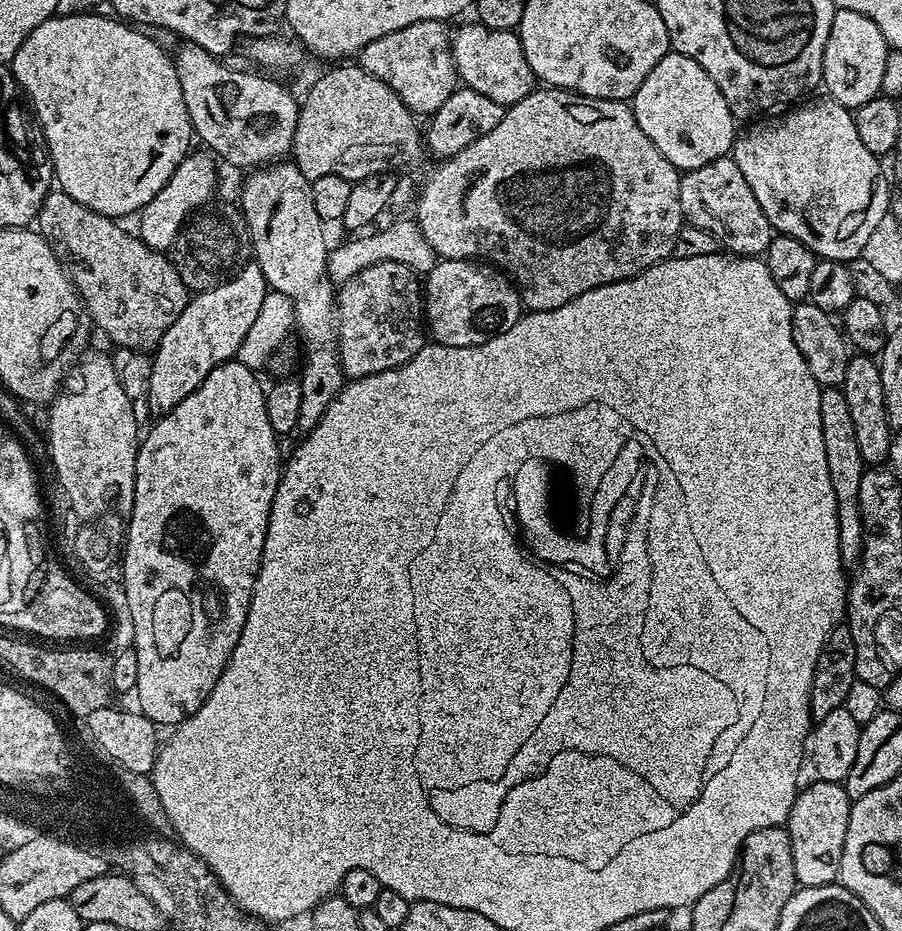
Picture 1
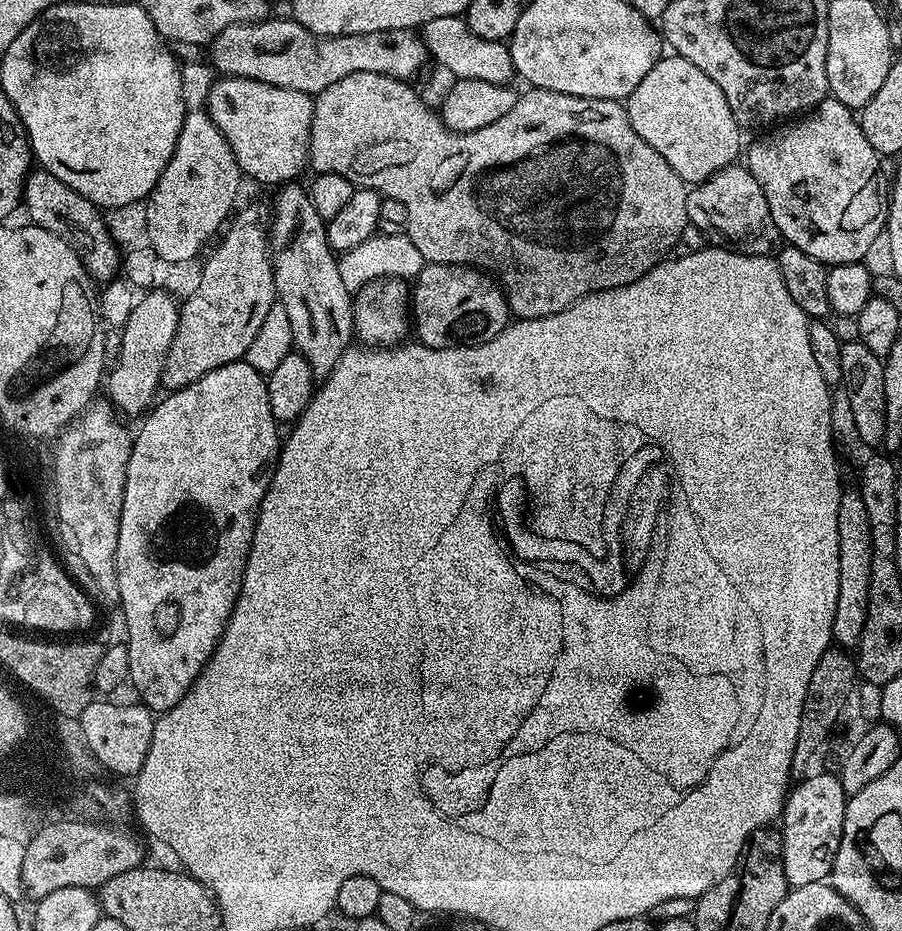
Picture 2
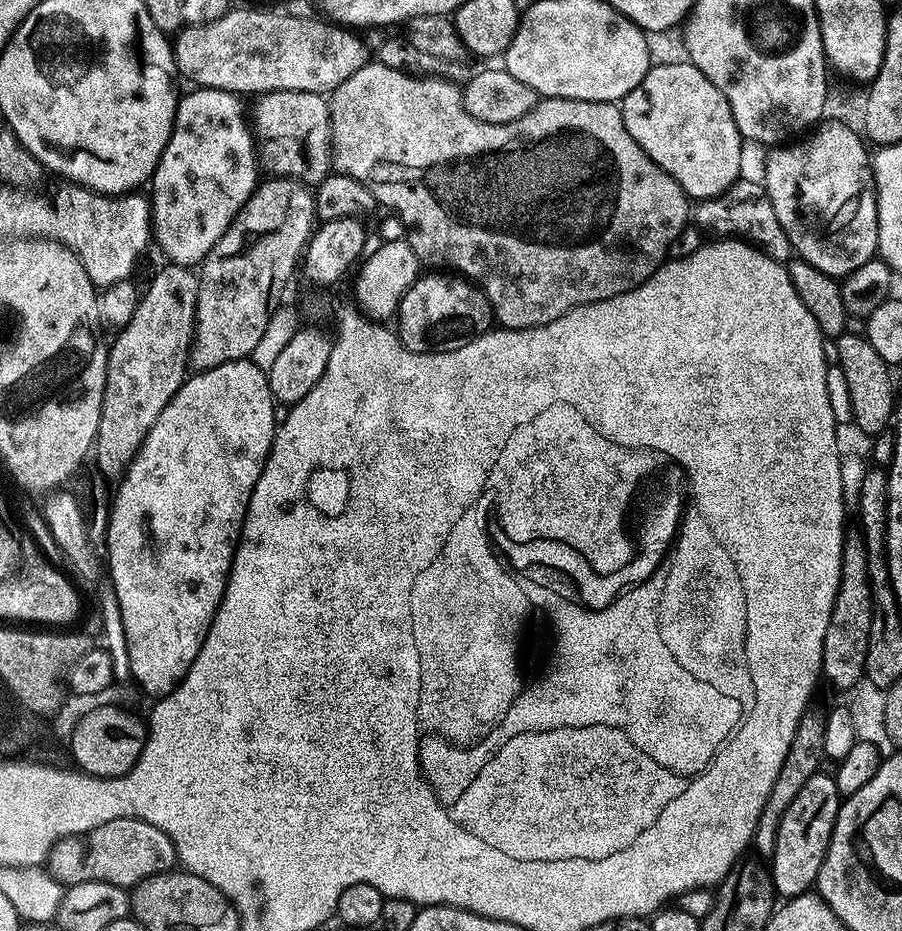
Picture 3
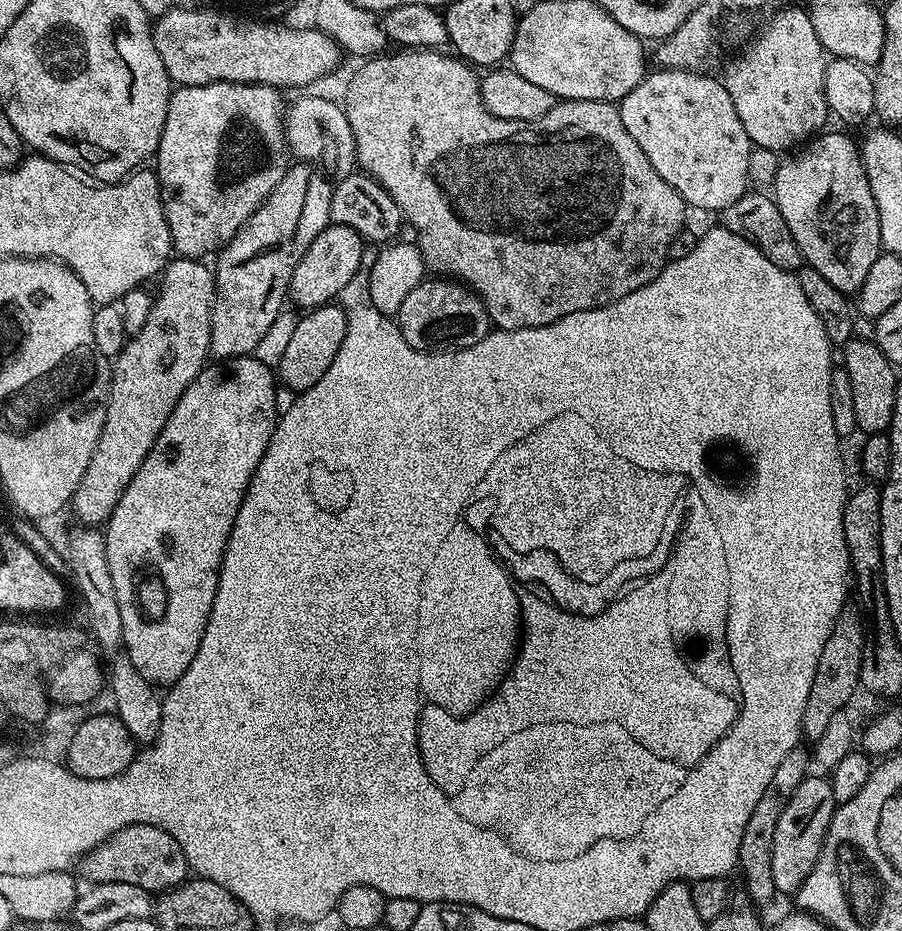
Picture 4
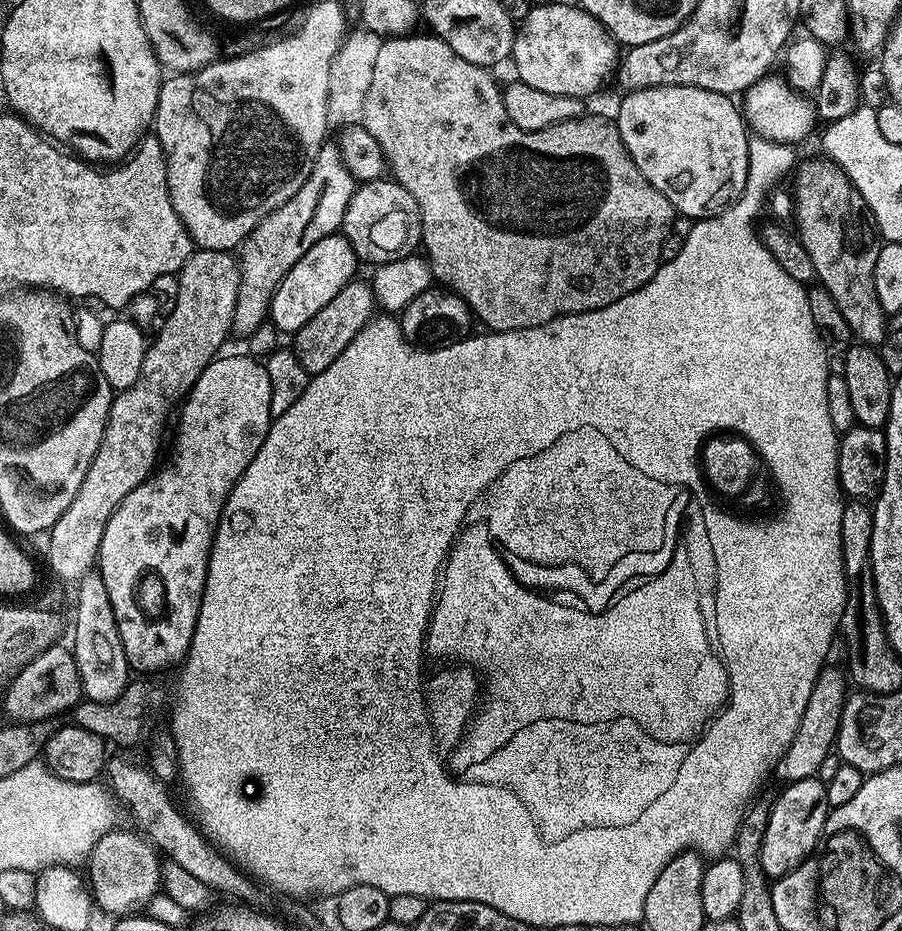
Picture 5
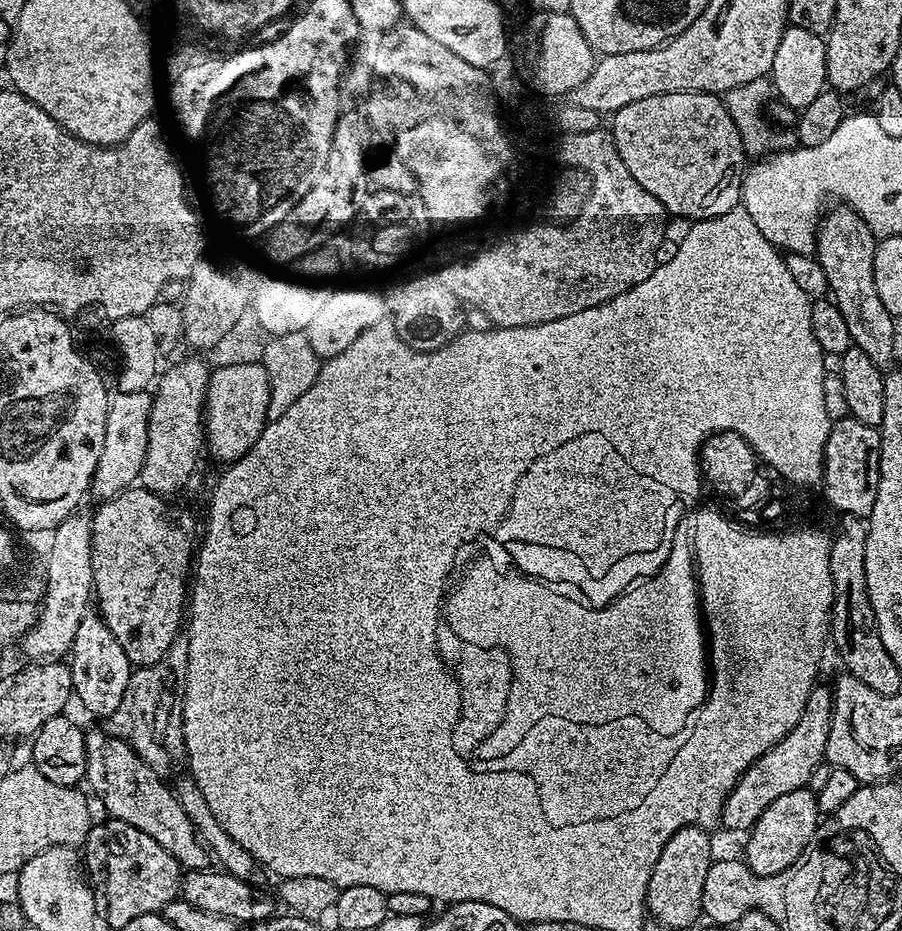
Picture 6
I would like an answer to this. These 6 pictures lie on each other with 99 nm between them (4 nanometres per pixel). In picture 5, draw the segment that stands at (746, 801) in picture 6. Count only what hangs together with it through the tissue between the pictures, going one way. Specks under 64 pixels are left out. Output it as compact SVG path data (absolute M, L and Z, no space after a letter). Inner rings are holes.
M825 666L814 682L814 690L810 690L810 702L806 702L806 710L802 714L802 722L798 722L798 734L794 734L794 742L780 759L778 772L785 776L785 781L811 780L824 764L828 751L833 751L836 735L840 729L840 715L844 702L850 695L850 680L840 668Z

